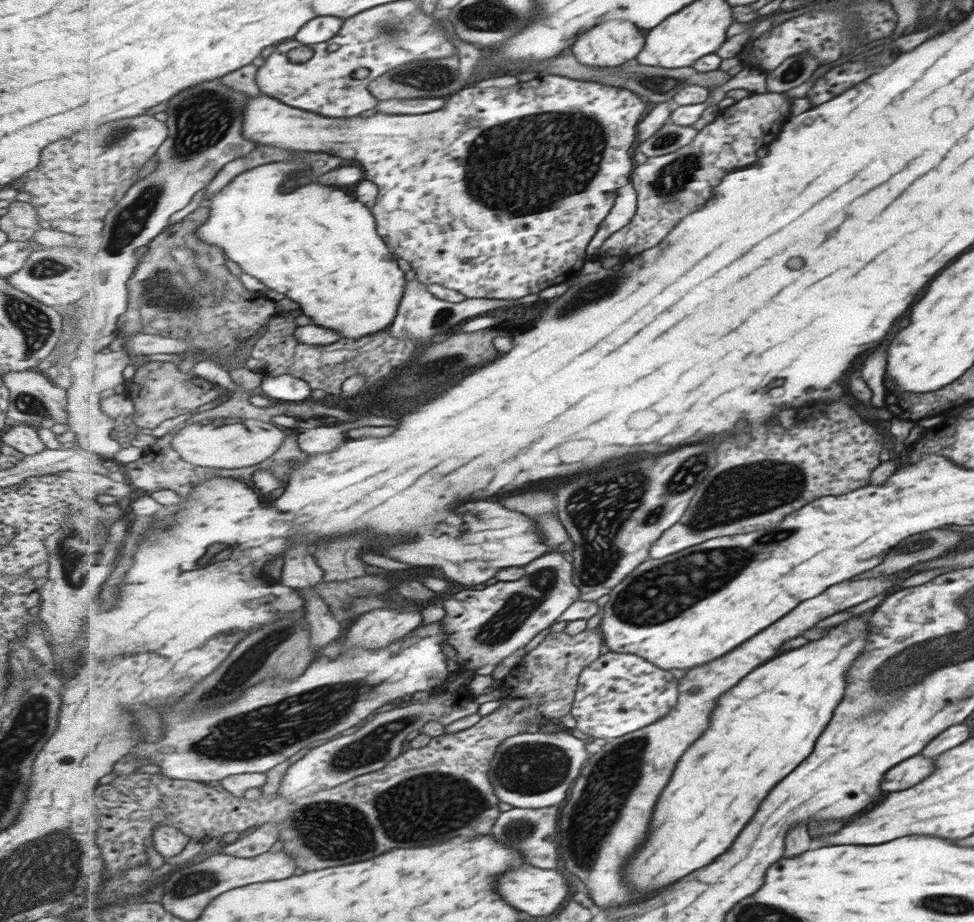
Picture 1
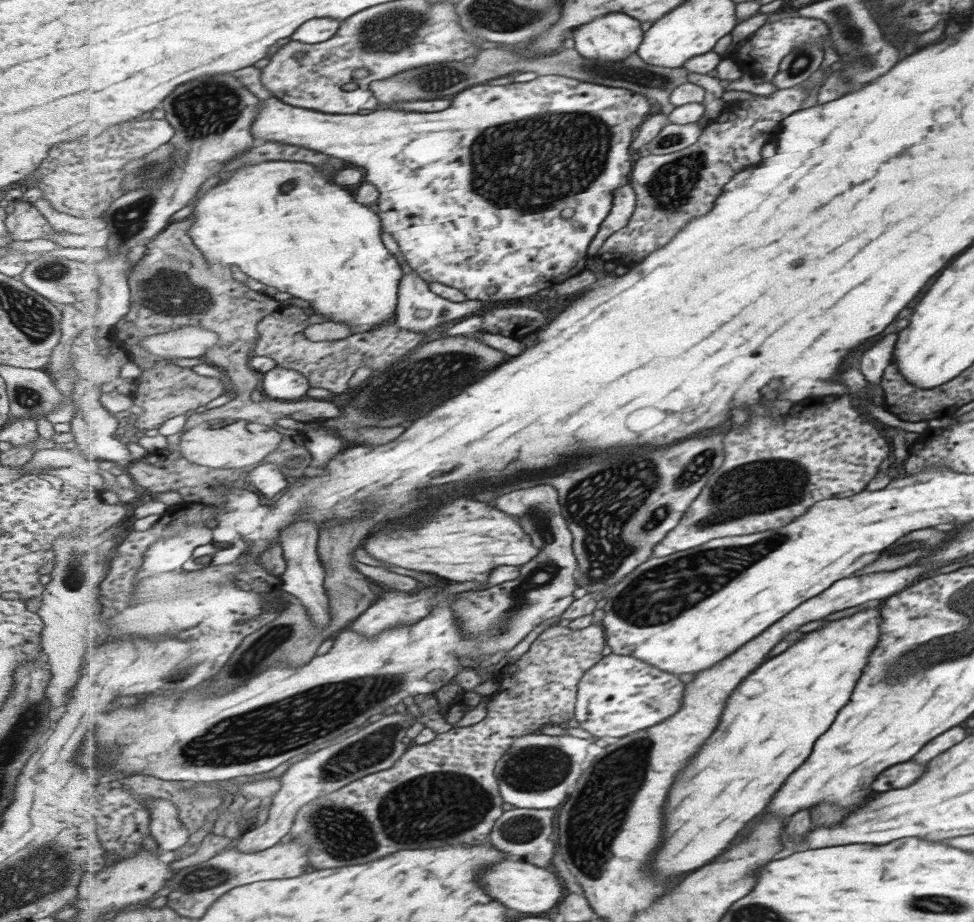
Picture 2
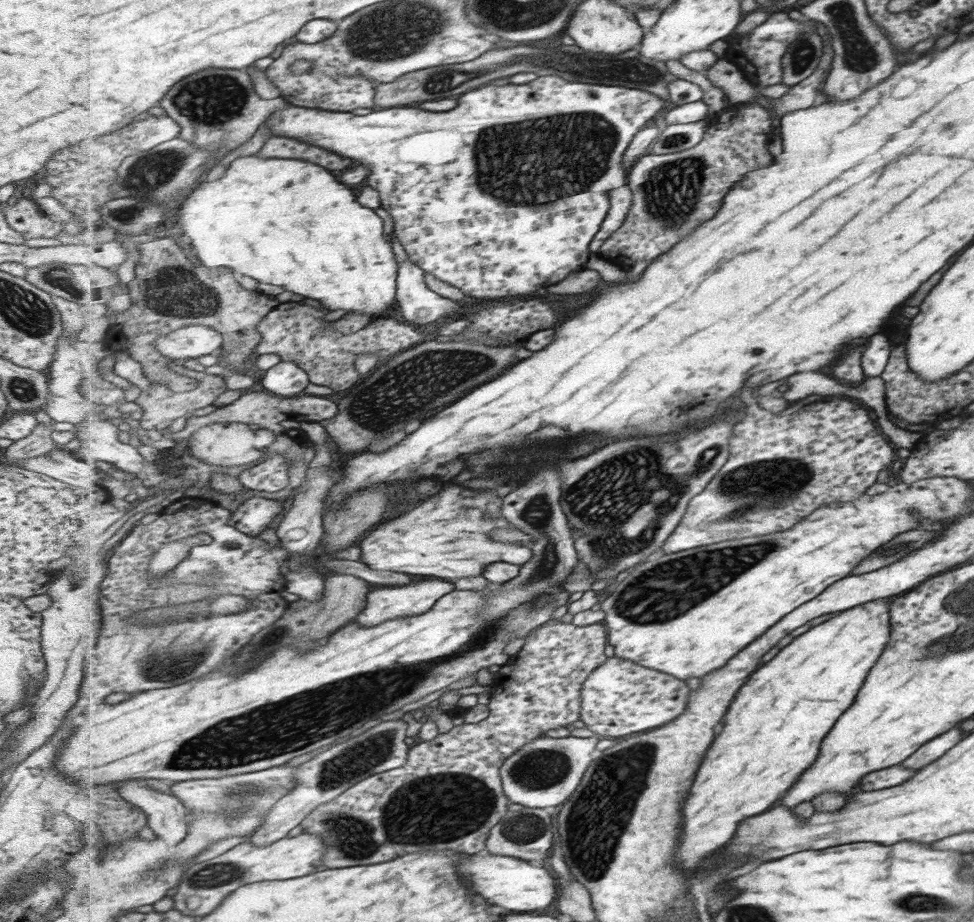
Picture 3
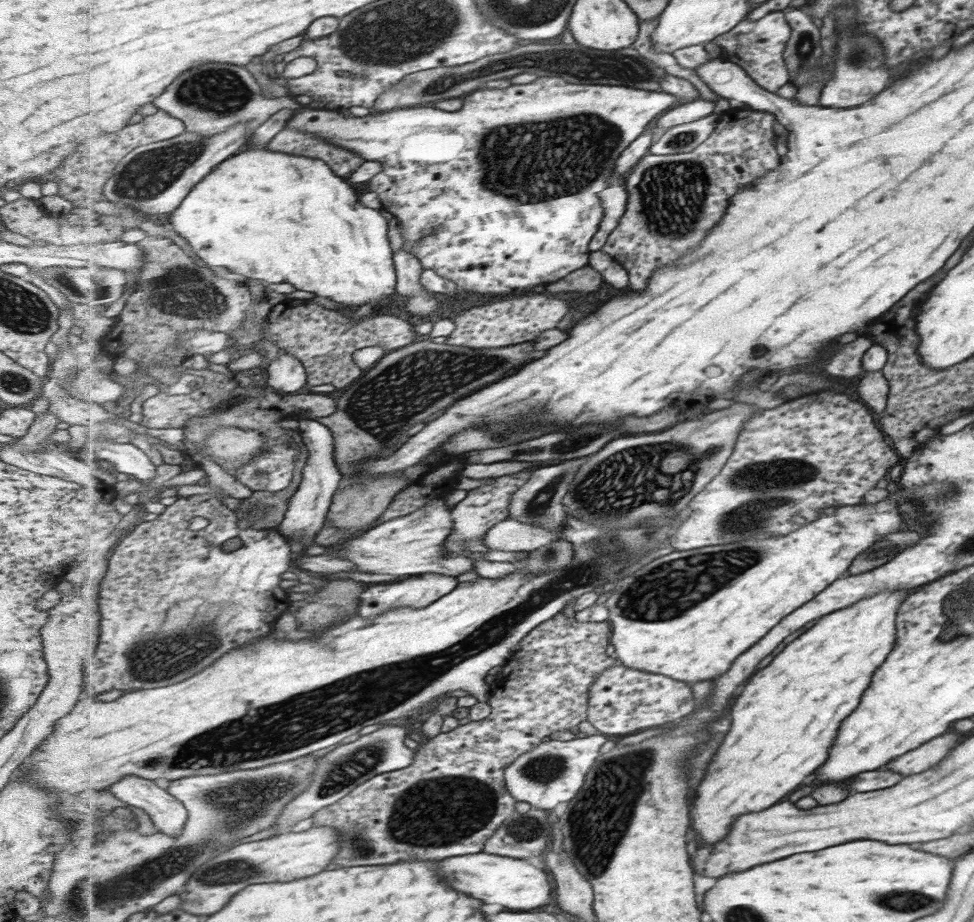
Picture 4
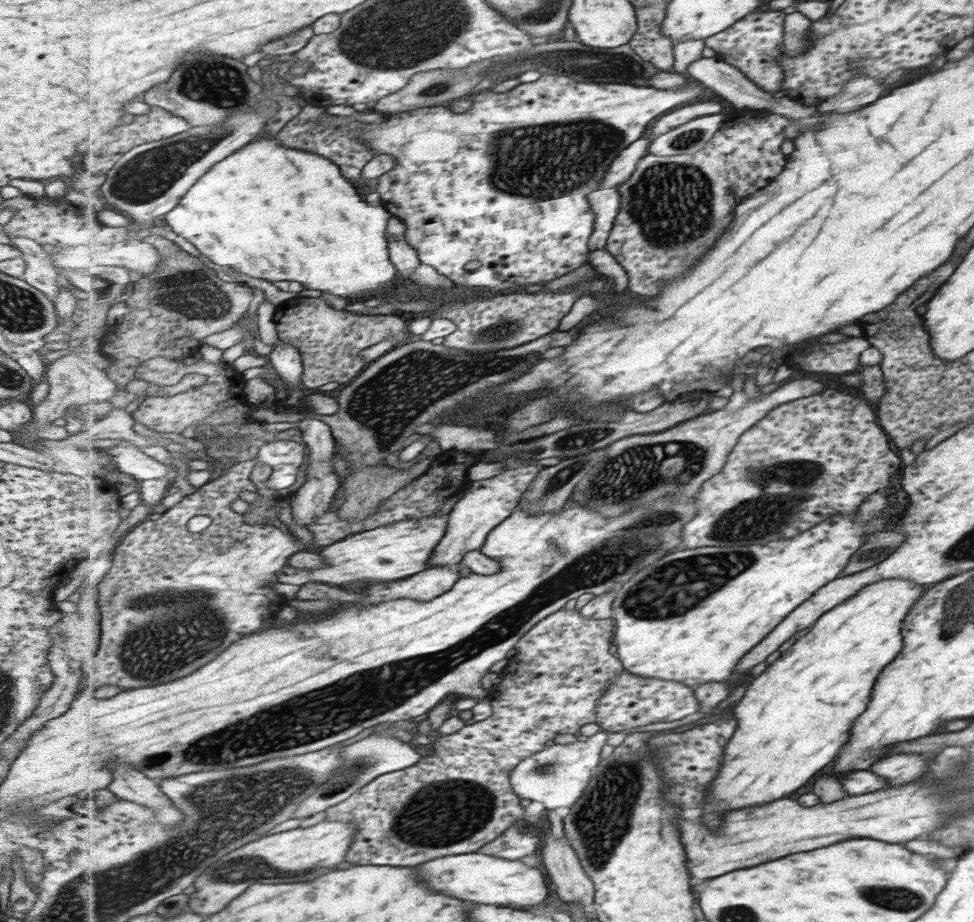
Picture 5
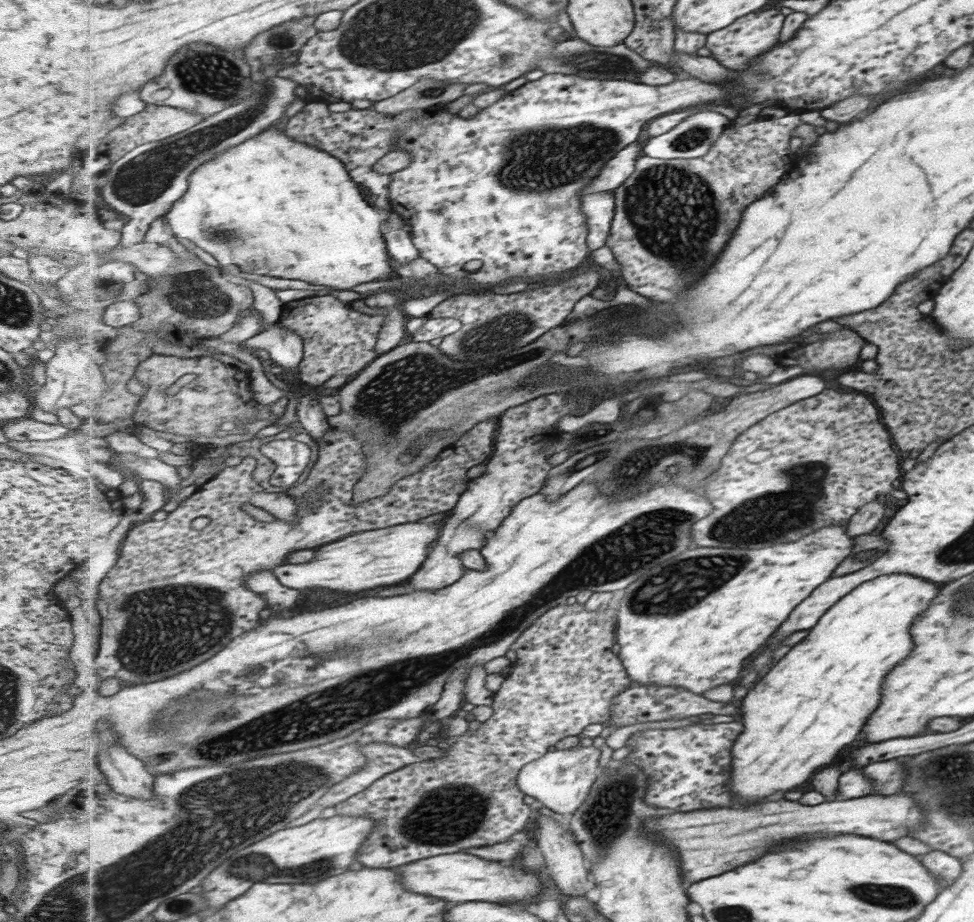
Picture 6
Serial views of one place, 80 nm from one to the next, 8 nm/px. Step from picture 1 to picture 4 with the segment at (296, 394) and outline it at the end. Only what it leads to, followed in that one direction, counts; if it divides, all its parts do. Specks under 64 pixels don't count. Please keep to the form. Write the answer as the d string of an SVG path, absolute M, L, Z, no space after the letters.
M283 350L268 363L267 386L280 394L299 392L308 385L308 373L299 357Z

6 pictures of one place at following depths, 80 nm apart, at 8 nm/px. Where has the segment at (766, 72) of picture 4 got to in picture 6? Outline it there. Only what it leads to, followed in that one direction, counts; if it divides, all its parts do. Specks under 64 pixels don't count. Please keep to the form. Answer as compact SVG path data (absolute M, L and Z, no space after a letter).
M763 10L763 12L753 12L753 16L745 16L745 20L737 19L737 24L721 29L720 31L708 34L706 48L710 51L710 56L716 58L723 66L727 68L747 68L749 60L755 59L755 56L767 52L779 38L779 28L783 22L783 14L777 10Z

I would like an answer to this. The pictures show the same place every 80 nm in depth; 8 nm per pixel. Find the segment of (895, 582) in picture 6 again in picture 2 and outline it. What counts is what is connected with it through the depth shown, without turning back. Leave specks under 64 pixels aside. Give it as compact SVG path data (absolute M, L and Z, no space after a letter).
M873 607L821 626L791 644L785 652L761 664L761 668L757 668L757 672L753 672L753 676L749 676L745 684L737 688L735 698L729 698L719 730L695 756L693 764L679 774L679 780L669 794L665 812L667 834L665 844L651 866L651 872L657 872L653 875L659 880L669 880L669 876L681 876L685 872L703 868L713 860L713 856L723 854L723 850L729 848L731 840L741 834L749 820L767 806L771 794L775 794L785 778L809 758L815 740L829 728L837 710L849 702L851 690L879 640L879 620L879 608Z

